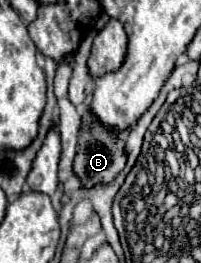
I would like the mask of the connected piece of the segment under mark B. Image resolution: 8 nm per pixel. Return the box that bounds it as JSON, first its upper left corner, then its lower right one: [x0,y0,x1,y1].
[74,111,126,189]

